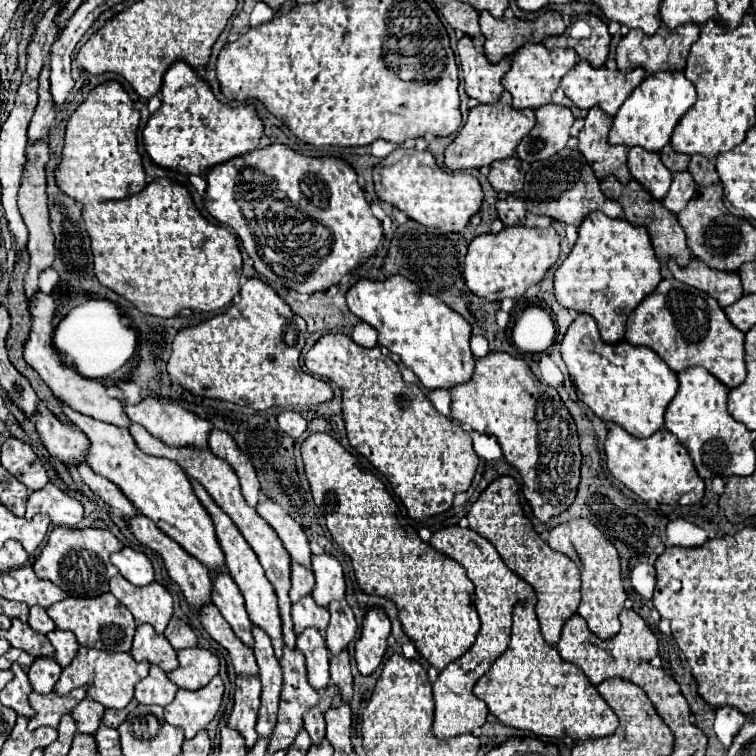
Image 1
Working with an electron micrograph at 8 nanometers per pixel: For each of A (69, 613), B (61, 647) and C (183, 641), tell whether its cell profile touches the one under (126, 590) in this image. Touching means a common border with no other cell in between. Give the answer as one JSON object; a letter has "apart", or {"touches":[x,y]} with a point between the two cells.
{"A":{"touches":[124,606]},"B":"apart","C":{"touches":[167,624]}}

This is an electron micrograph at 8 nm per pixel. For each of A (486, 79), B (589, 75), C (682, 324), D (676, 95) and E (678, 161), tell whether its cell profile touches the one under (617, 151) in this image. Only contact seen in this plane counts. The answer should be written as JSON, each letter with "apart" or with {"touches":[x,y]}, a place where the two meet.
{"A":"apart","B":{"touches":[601,108]},"C":"apart","D":{"touches":[608,136]},"E":"apart"}

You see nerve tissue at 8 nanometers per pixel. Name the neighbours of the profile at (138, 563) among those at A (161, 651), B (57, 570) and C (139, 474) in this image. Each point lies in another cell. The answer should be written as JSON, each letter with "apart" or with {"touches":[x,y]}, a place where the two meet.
{"A":"apart","B":{"touches":[112,562]},"C":"apart"}

